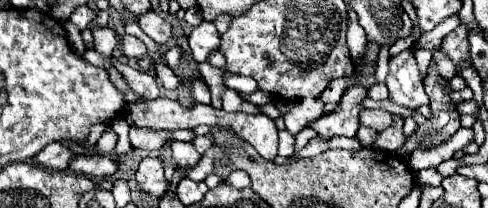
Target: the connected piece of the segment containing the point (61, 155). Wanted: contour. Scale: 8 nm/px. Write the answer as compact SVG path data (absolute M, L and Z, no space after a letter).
M53 142L45 150L41 150L35 156L35 160L37 164L51 170L67 170L67 164L71 164L71 156L77 156L77 154L81 154L81 150L71 150L71 148L65 148L61 142Z

